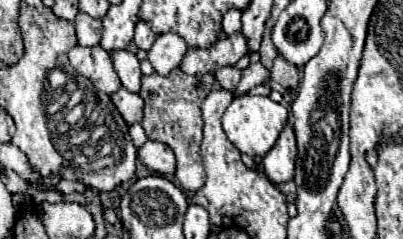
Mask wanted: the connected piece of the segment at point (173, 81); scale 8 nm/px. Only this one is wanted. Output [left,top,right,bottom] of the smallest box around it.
[139,68,215,194]

